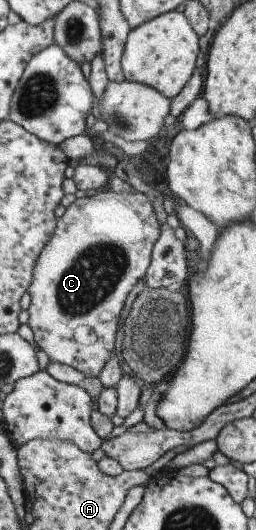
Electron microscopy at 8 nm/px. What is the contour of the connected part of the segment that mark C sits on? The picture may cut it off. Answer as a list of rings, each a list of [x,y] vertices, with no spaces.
[[[108,188],[91,197],[75,198],[57,219],[50,241],[36,260],[29,285],[28,325],[38,343],[52,362],[75,367],[86,377],[99,377],[104,364],[114,353],[114,342],[120,311],[128,293],[143,279],[151,262],[153,243],[158,239],[160,223],[152,202],[145,193],[132,190],[114,192]]]

